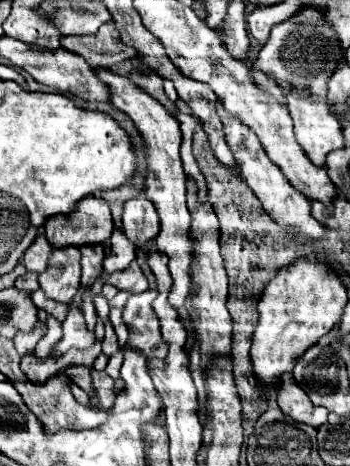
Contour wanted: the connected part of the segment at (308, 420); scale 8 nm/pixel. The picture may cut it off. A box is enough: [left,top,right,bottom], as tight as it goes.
[277,374,327,428]

